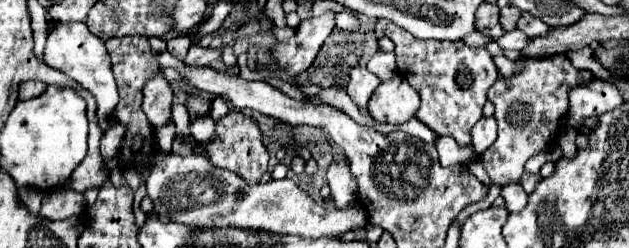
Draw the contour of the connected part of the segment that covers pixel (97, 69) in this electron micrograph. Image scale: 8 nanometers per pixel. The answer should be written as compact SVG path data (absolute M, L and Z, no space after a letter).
M85 22L51 24L49 34L47 34L47 44L45 44L43 60L51 68L63 70L69 78L79 82L83 88L87 88L95 96L99 126L103 130L107 130L113 124L111 122L111 114L113 114L113 108L119 102L119 96L117 96L117 86L115 86L115 80L113 80L113 72L111 72L109 54L105 50L105 42L99 40L99 36L93 36Z

